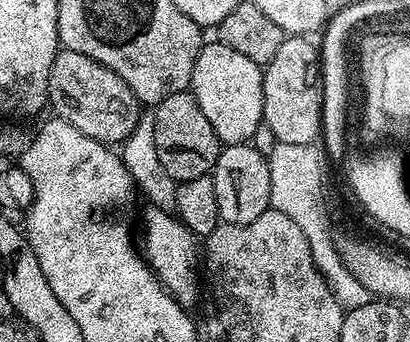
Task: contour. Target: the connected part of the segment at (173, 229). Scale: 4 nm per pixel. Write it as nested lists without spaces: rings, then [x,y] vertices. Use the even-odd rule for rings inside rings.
[[[148,206],[143,215],[143,243],[141,254],[148,267],[155,272],[161,285],[183,306],[191,306],[199,299],[199,271],[201,267],[201,247],[197,237],[172,212],[159,207]],[[199,267],[199,271],[198,271]]]

